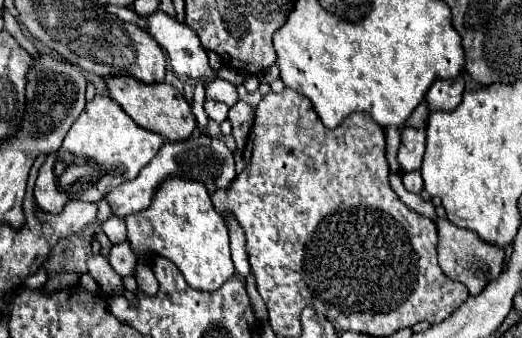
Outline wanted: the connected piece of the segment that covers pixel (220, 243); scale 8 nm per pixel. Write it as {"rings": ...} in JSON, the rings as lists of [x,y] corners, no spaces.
{"rings":[[[179,178],[167,180],[155,194],[151,206],[127,216],[125,222],[127,238],[137,254],[147,248],[155,250],[159,256],[171,260],[181,270],[187,284],[195,290],[219,290],[227,278],[235,276],[227,226],[215,212],[205,186],[199,182],[187,182]]]}

